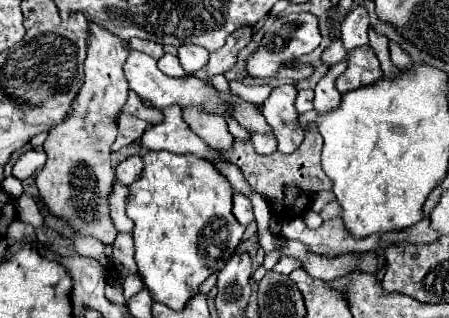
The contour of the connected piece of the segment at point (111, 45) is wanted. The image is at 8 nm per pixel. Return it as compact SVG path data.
M89 22L85 84L75 98L73 114L63 124L51 128L49 138L43 144L47 162L35 176L39 194L53 216L67 222L77 234L93 236L109 246L119 234L109 216L109 198L115 184L111 144L117 136L115 120L129 92L127 78L123 78L127 56L129 50L125 40L119 40L119 36L107 32L107 28Z

